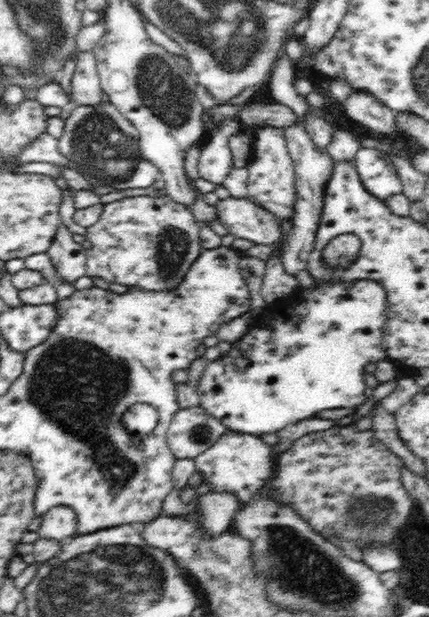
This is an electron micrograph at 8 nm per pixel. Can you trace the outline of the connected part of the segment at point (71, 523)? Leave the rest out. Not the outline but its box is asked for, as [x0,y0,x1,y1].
[37,506,78,540]

